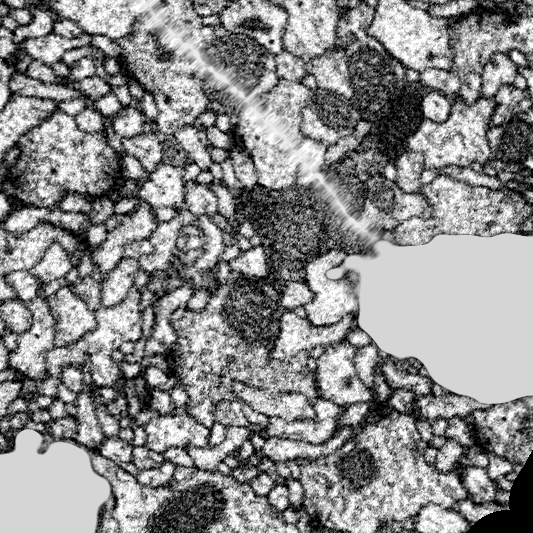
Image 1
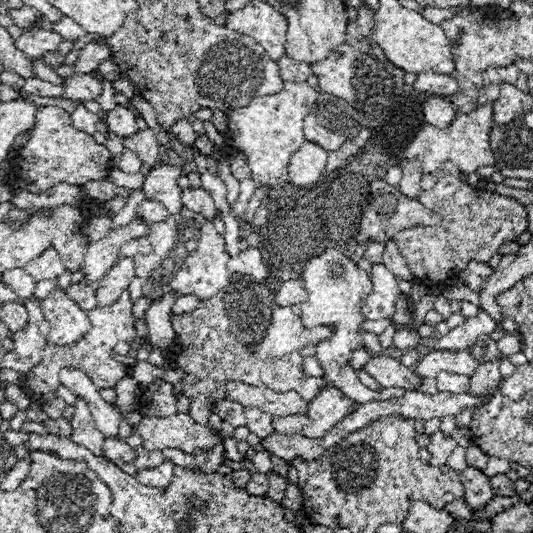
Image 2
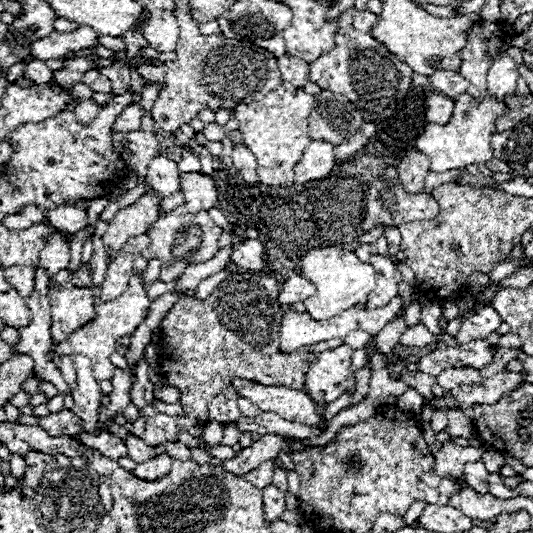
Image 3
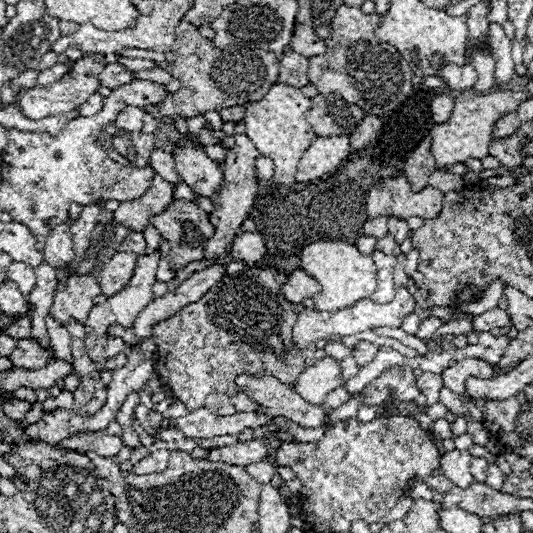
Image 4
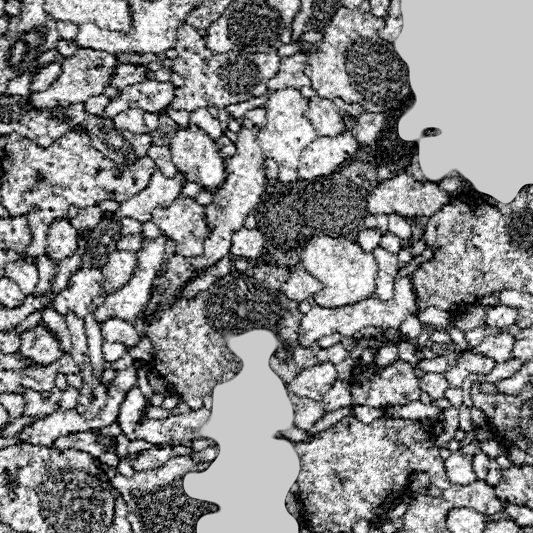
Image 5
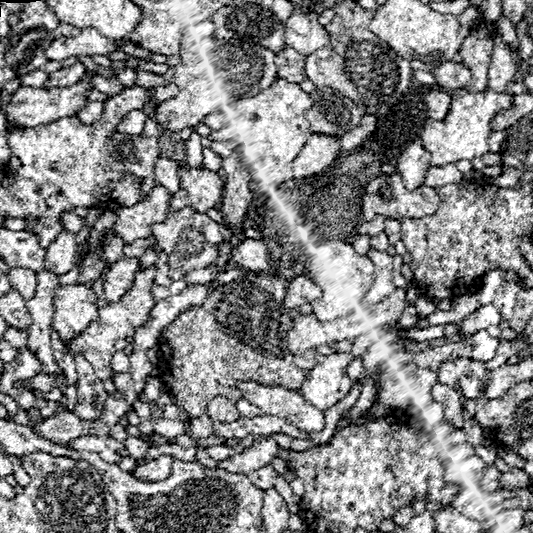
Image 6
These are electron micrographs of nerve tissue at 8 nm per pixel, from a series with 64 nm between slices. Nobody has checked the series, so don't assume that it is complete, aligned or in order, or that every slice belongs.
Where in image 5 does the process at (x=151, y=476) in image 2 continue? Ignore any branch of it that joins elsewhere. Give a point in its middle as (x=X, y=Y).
(x=147, y=461)

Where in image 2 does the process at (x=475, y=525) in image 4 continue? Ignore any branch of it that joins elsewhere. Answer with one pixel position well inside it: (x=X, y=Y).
(x=428, y=522)

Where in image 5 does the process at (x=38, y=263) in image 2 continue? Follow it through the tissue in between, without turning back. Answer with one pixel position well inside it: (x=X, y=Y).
(x=62, y=239)

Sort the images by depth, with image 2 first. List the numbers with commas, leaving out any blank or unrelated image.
2, 1, 3, 6, 4, 5

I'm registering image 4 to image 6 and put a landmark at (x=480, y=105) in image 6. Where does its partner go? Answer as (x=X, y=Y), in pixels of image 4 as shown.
(x=482, y=109)

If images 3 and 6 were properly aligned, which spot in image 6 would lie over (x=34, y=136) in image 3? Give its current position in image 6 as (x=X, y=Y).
(x=36, y=140)

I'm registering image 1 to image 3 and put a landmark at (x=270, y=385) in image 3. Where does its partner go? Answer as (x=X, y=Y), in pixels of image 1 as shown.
(x=273, y=388)

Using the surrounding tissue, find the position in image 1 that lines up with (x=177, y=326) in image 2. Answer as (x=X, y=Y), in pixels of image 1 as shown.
(x=180, y=329)

